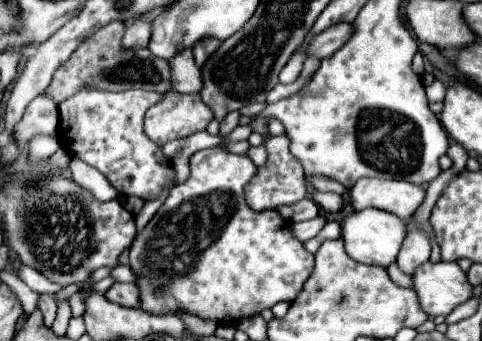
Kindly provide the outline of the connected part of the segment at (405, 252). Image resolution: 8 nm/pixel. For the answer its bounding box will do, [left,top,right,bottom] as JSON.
[396,221,430,275]

